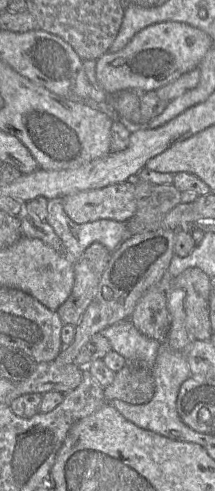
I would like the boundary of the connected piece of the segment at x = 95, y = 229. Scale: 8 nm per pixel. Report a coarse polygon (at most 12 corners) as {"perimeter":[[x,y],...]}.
{"perimeter":[[49,200],[45,219],[75,263],[95,242],[111,253],[128,237],[126,224],[85,224]]}

